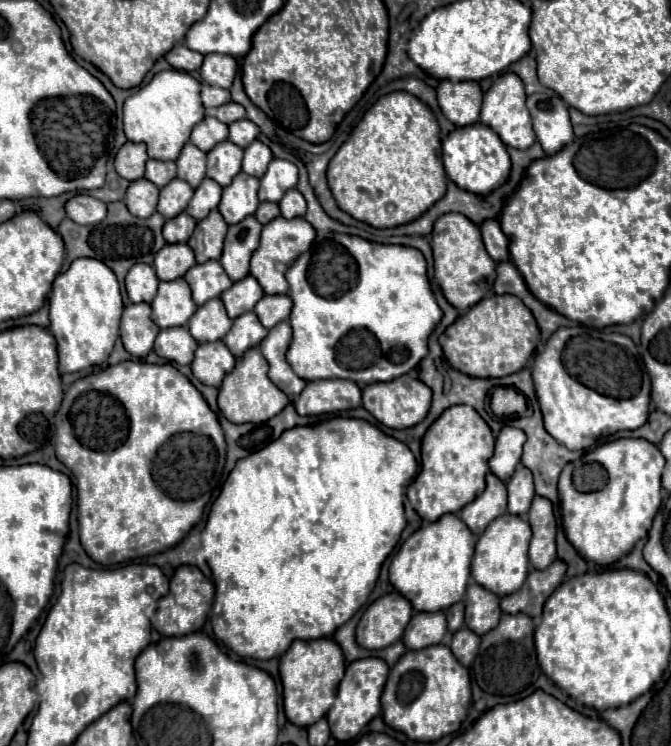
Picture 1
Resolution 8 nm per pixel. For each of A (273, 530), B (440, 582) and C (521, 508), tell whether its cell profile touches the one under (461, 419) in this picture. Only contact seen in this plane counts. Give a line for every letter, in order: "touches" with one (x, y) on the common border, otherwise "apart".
A: touches (411, 481)
B: touches (442, 516)
C: apart

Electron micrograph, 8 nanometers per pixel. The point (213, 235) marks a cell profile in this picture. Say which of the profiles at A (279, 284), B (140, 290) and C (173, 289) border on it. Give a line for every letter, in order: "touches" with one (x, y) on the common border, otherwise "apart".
A: apart
B: apart
C: apart

